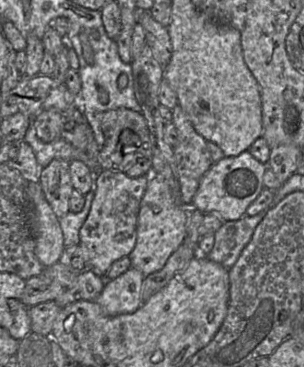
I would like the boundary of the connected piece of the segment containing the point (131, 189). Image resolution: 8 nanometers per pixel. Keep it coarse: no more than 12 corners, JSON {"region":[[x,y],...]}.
{"region":[[100,170],[79,236],[105,277],[128,257],[150,175]]}

